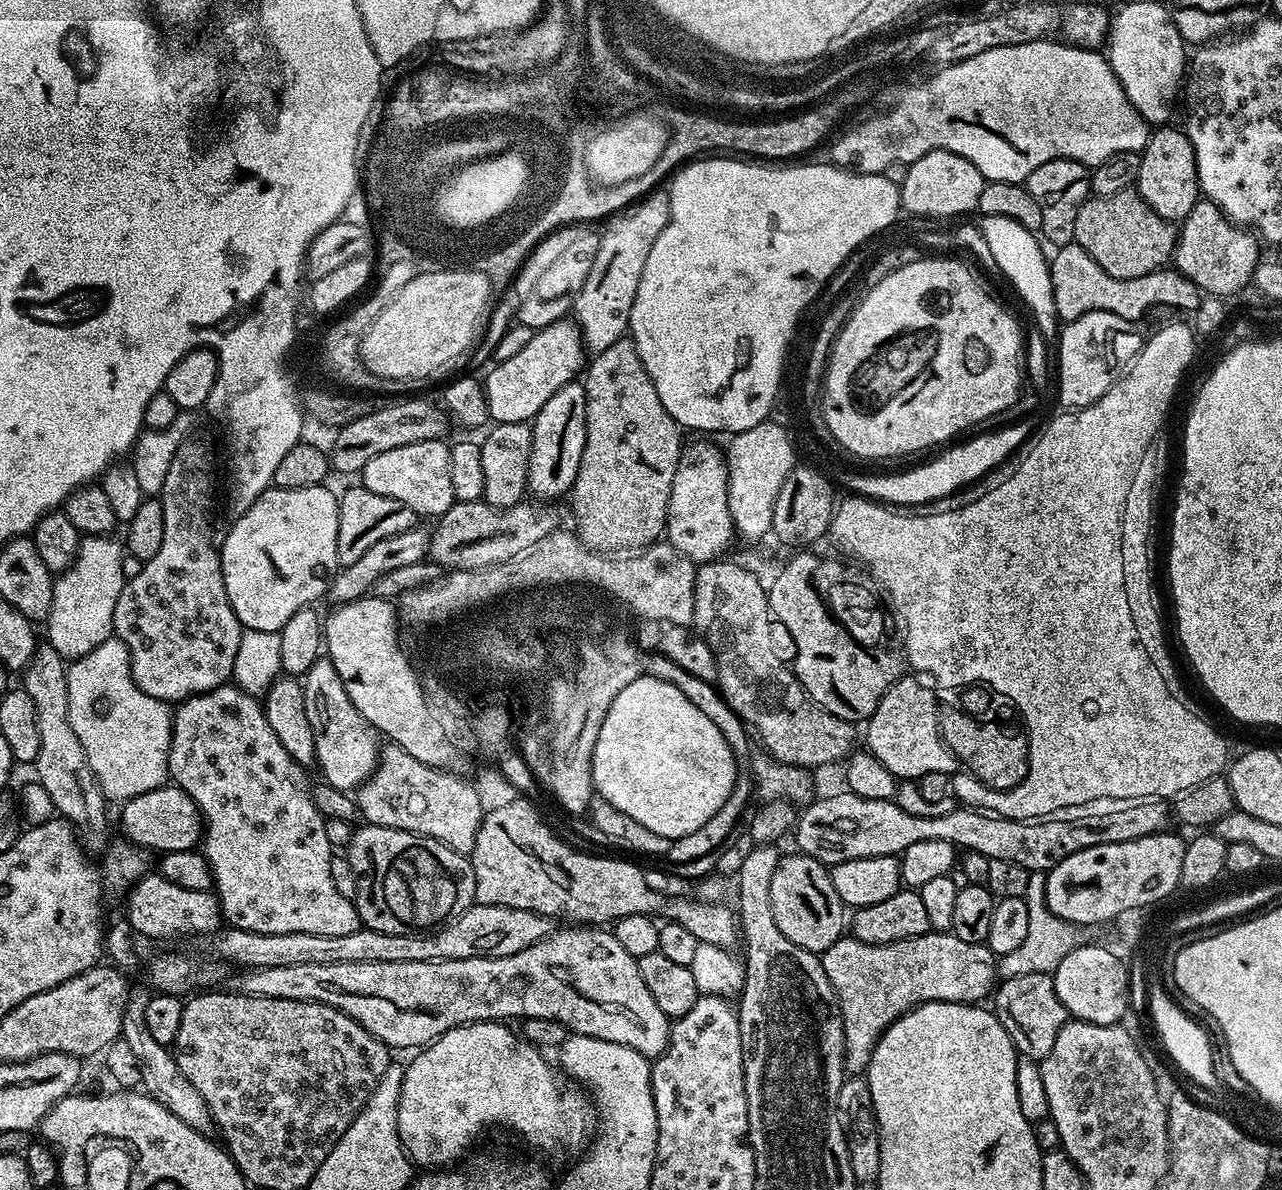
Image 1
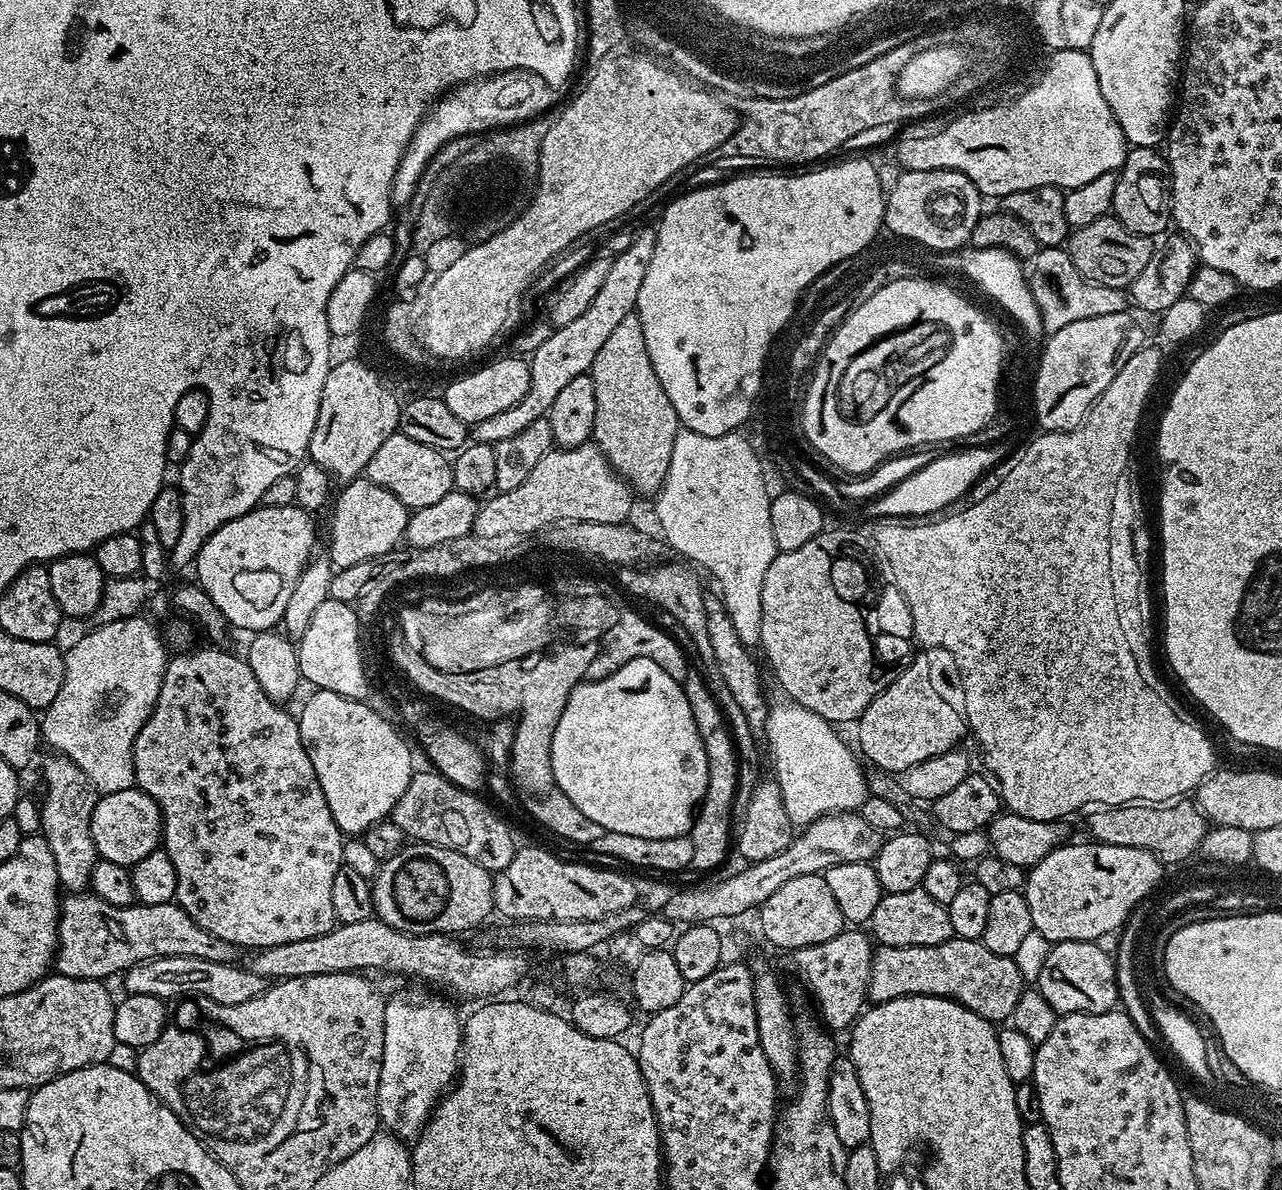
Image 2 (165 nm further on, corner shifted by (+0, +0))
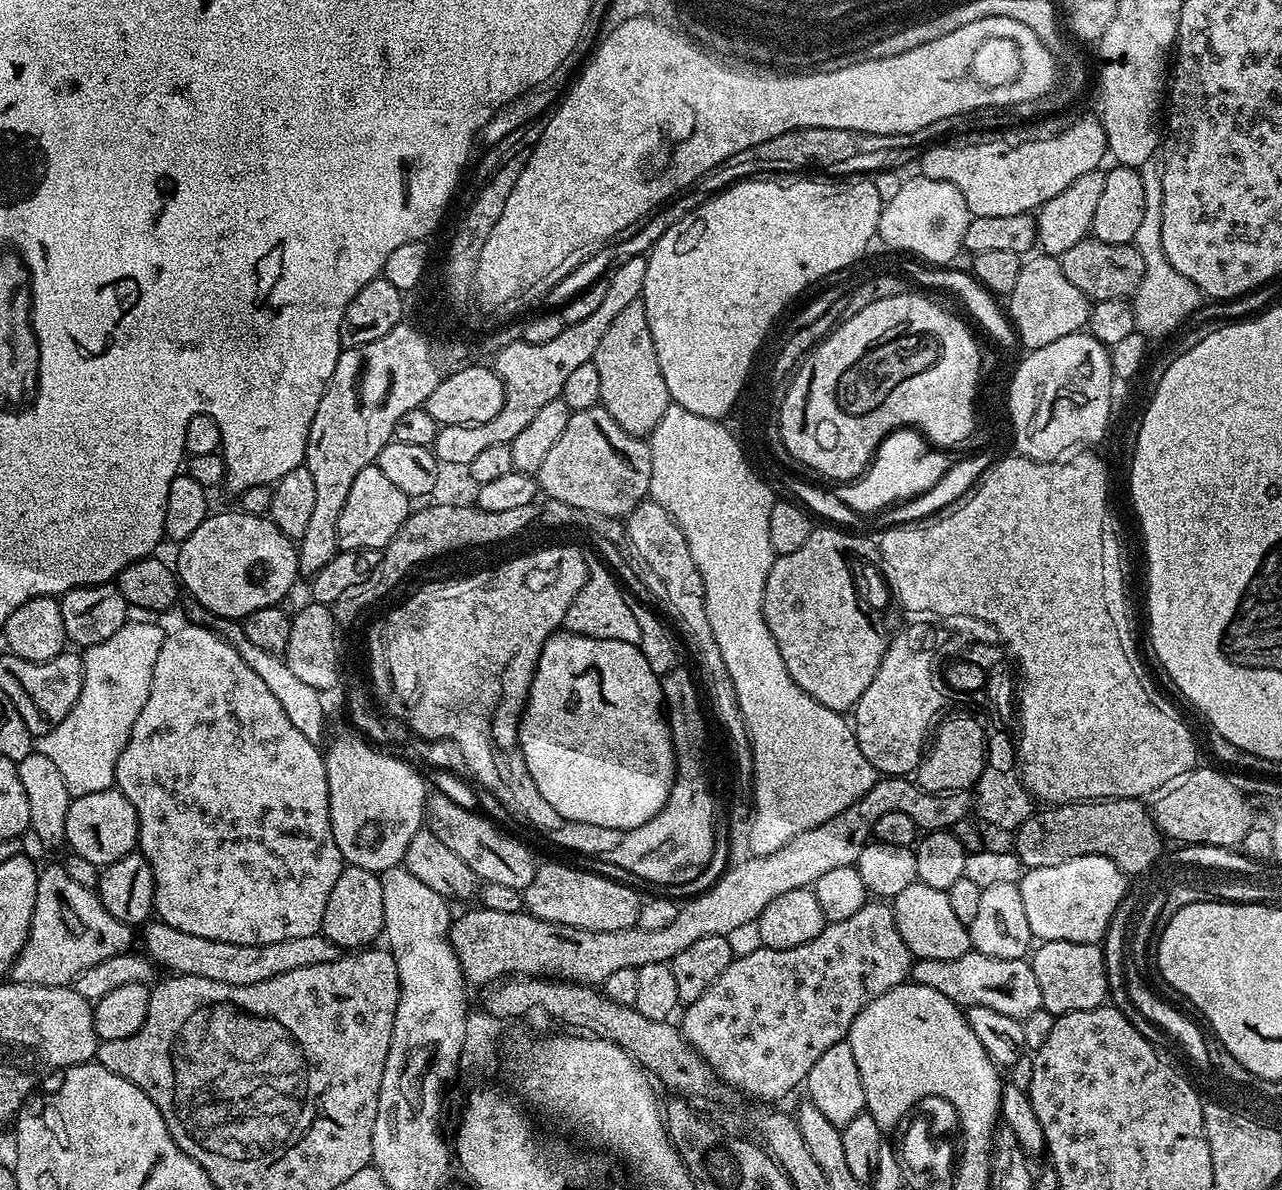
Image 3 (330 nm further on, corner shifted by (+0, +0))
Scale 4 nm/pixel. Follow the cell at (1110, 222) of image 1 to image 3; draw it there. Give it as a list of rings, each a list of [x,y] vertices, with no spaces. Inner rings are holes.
[[[1095,238],[1078,242],[1078,246],[1070,246],[1066,254],[1058,257],[1062,266],[1062,274],[1086,294],[1089,301],[1123,300],[1131,297],[1144,277],[1142,254],[1138,254],[1135,243],[1111,244]]]

